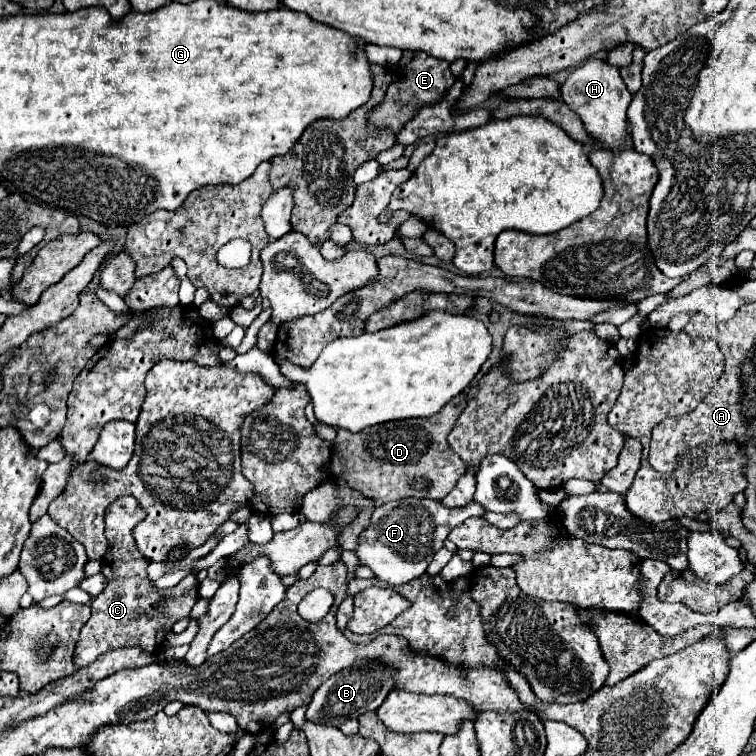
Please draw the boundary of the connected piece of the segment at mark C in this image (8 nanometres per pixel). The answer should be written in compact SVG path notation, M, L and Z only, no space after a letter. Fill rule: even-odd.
M122 496L114 500L106 510L106 538L110 542L110 554L106 554L106 558L102 560L102 574L106 576L108 584L104 592L96 596L90 604L92 616L82 628L82 634L74 652L74 664L78 668L92 664L98 656L114 648L140 646L146 654L152 654L164 644L164 638L170 626L176 620L188 616L194 602L198 600L196 574L186 576L178 586L170 590L158 590L152 586L152 582L146 576L148 562L138 552L136 540L132 534L132 530L136 528L136 524L142 522L142 518L146 518L146 512L138 504L138 500L134 500L132 496ZM162 596L168 596L168 598L166 598L164 610L158 612L152 608L152 604L160 600Z

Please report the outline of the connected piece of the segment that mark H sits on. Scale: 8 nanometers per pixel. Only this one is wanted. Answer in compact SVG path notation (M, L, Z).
M588 60L584 66L576 68L568 80L562 84L564 102L580 116L588 136L598 140L604 150L618 152L626 146L628 140L628 118L626 110L632 102L632 94L626 90L626 84L616 66L610 66L606 60Z

